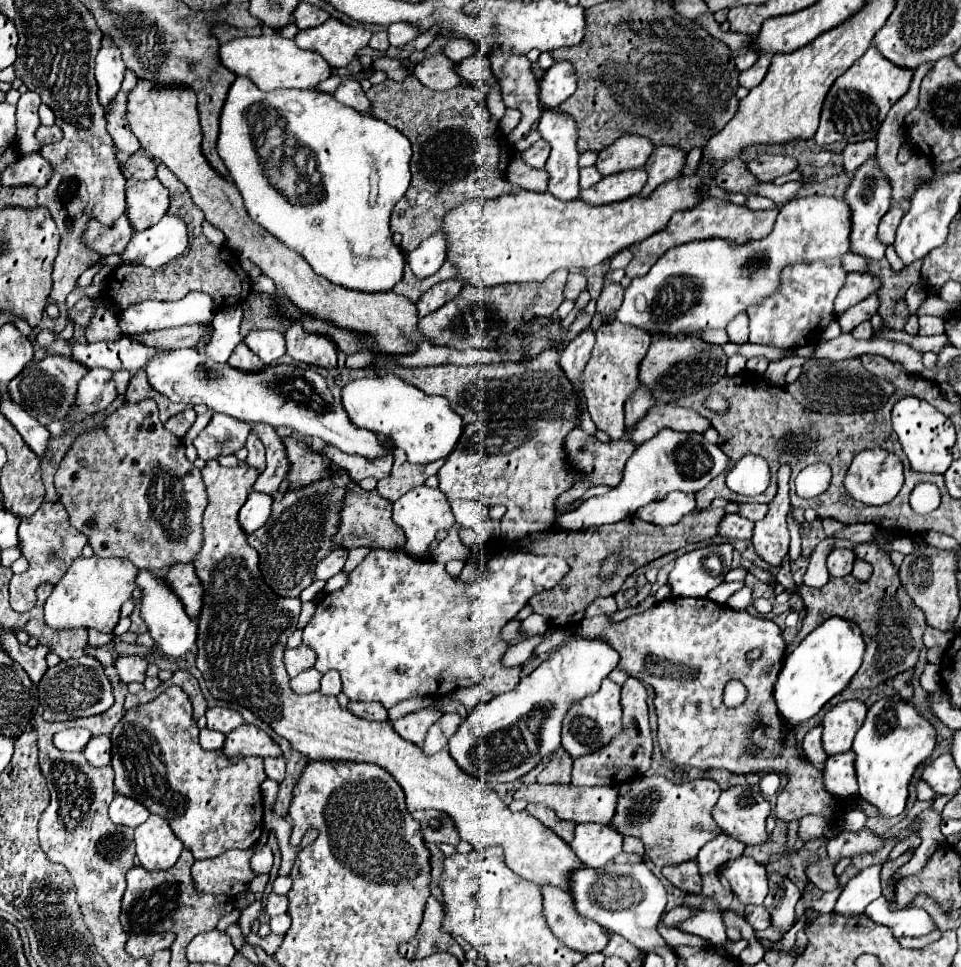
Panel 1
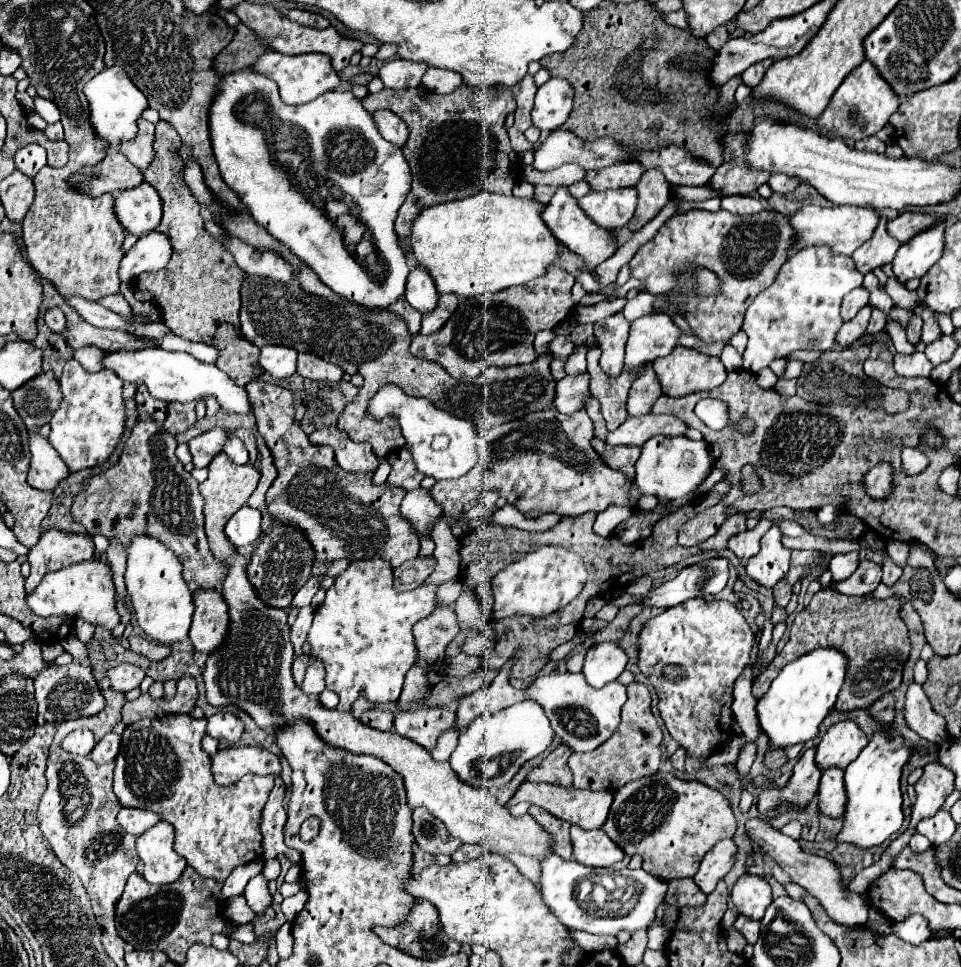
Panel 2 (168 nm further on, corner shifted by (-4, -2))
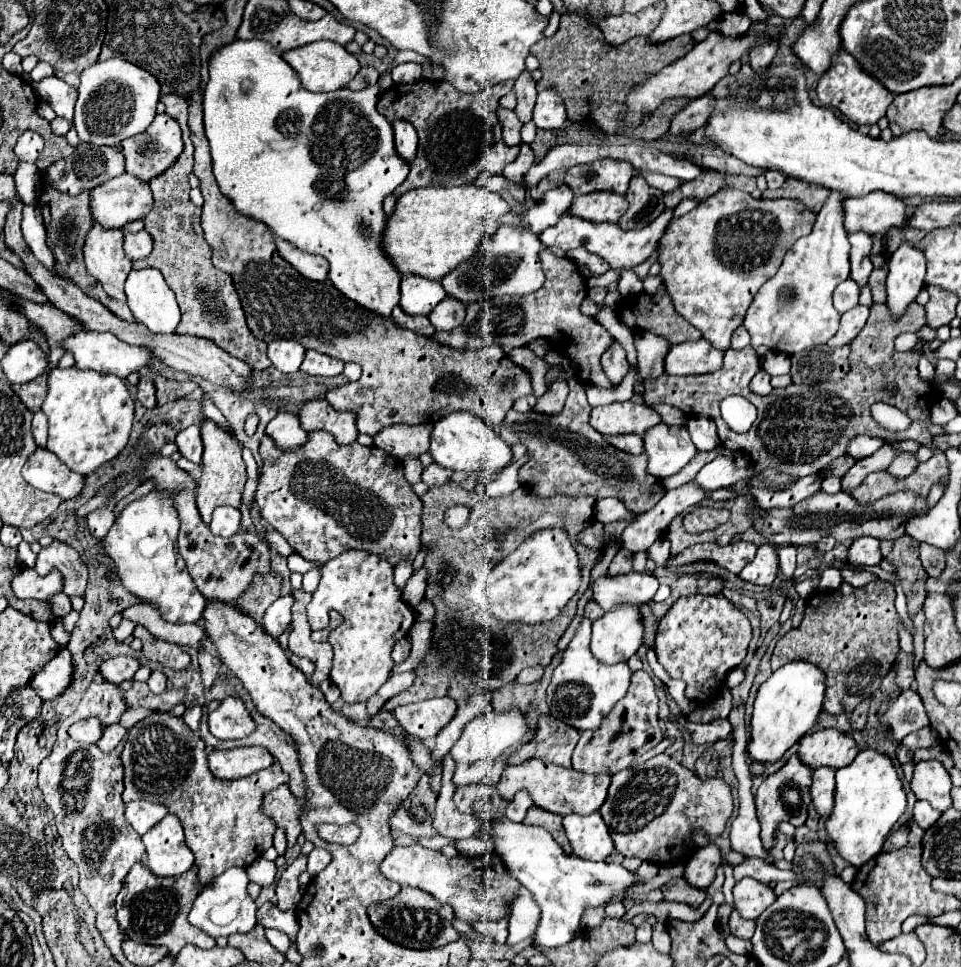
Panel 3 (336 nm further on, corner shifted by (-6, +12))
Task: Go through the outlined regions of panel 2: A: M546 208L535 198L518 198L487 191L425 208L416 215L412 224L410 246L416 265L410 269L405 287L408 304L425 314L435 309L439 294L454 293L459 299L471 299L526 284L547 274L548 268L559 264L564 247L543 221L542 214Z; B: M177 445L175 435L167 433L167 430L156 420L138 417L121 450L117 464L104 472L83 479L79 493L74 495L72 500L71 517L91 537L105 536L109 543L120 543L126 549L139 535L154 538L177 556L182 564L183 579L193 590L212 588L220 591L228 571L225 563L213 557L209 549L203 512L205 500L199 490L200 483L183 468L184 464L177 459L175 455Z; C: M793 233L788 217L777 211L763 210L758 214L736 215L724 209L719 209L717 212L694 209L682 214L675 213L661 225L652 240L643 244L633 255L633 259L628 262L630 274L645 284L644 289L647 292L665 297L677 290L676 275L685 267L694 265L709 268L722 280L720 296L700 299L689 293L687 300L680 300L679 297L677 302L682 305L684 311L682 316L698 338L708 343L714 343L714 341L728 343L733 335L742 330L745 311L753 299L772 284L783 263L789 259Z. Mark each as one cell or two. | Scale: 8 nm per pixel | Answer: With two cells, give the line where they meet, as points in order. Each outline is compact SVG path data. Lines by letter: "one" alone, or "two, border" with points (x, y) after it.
A: two, border (416, 265), (423, 266), (429, 272), (434, 282), (435, 290), (439, 293)
B: one
C: one

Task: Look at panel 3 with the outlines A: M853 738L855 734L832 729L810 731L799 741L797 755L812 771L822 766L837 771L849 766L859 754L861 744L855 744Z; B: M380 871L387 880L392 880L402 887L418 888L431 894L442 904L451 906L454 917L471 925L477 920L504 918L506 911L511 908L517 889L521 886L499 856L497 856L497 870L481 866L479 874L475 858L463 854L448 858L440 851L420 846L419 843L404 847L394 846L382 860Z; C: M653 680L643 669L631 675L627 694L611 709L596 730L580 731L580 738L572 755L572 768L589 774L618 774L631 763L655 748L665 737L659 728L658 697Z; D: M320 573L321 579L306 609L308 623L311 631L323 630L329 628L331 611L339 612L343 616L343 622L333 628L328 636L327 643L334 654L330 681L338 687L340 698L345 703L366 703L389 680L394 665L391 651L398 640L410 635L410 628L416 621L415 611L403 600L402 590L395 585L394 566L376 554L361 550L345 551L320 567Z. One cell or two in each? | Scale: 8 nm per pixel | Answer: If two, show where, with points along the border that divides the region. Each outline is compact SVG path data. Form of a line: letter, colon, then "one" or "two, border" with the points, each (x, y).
A: one
B: one
C: one
D: one

